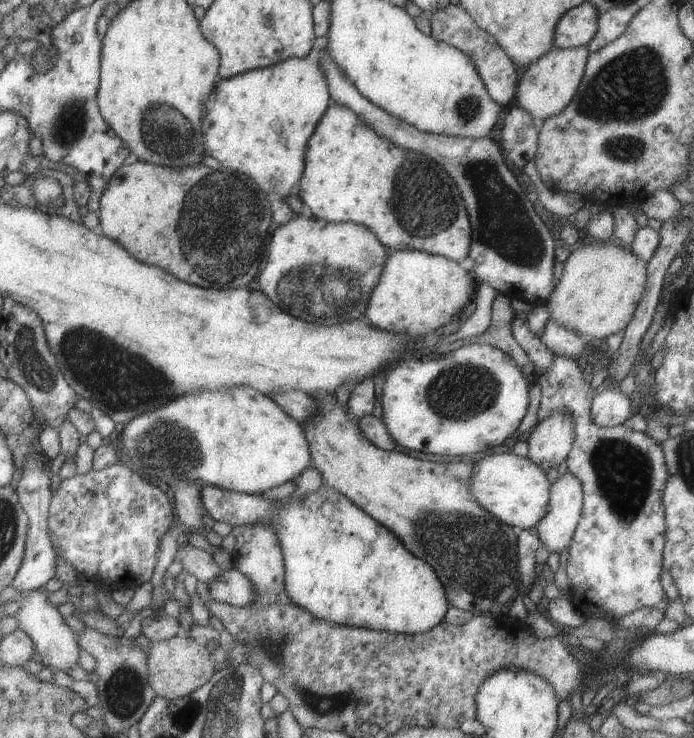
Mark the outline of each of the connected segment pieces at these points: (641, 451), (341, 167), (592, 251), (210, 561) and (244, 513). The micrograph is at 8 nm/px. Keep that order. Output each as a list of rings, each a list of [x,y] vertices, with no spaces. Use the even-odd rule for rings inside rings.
[[[514,317],[511,322],[511,331],[514,338],[518,341],[518,344],[526,351],[526,354],[530,357],[532,364],[535,368],[535,378],[542,387],[542,396],[539,411],[537,417],[539,422],[542,422],[552,413],[557,410],[567,411],[570,416],[573,417],[575,439],[566,459],[566,464],[569,468],[569,472],[572,473],[580,482],[583,488],[583,507],[581,520],[576,527],[576,532],[572,537],[571,543],[569,544],[569,560],[566,565],[567,576],[571,580],[571,587],[569,593],[569,600],[582,611],[586,617],[594,616],[594,610],[602,610],[600,616],[604,616],[605,619],[616,623],[622,616],[630,614],[645,606],[658,608],[663,612],[668,606],[669,598],[665,597],[662,584],[660,584],[660,573],[663,569],[663,550],[665,547],[666,538],[666,523],[665,523],[665,504],[662,498],[666,481],[668,478],[667,466],[664,456],[664,451],[661,443],[656,442],[648,433],[642,431],[635,431],[626,428],[623,424],[615,427],[601,427],[598,426],[591,417],[591,404],[593,401],[593,388],[590,384],[582,377],[582,362],[576,360],[574,357],[555,355],[543,342],[540,335],[535,335],[529,327],[529,322],[521,320],[520,318]]]
[[[332,100],[330,106],[326,109],[326,112],[322,115],[320,122],[316,125],[310,140],[307,142],[306,154],[305,154],[305,167],[300,179],[297,194],[302,198],[302,202],[311,208],[313,216],[317,219],[322,219],[331,223],[343,223],[352,222],[366,225],[378,238],[380,242],[388,248],[394,248],[392,251],[403,251],[410,249],[413,251],[427,252],[431,255],[445,256],[446,258],[460,262],[469,256],[469,250],[472,240],[472,227],[469,219],[469,214],[466,212],[466,206],[464,206],[464,200],[460,196],[460,190],[458,186],[454,184],[454,180],[450,180],[450,174],[440,166],[440,164],[434,164],[434,160],[430,160],[428,156],[422,156],[420,152],[410,152],[410,150],[404,150],[391,143],[385,136],[379,135],[369,124],[363,122],[354,111],[350,108],[344,107],[341,104]],[[408,232],[438,232],[436,236],[430,236],[430,238],[414,238],[410,236]]]
[[[583,240],[570,249],[562,278],[554,287],[553,293],[546,303],[551,318],[555,323],[576,331],[593,343],[604,343],[610,334],[624,330],[632,320],[638,301],[644,294],[647,281],[647,262],[642,260],[634,251],[609,243]]]
[[[189,540],[183,546],[179,546],[174,559],[180,560],[185,574],[193,574],[197,580],[207,584],[222,571],[213,555],[190,544]]]
[[[201,485],[200,490],[202,504],[215,521],[219,520],[220,522],[228,523],[233,527],[254,523],[268,523],[271,527],[275,528],[278,535],[279,546],[284,555],[285,590],[287,595],[293,600],[294,605],[298,605],[300,608],[311,612],[314,618],[345,627],[360,627],[371,631],[390,631],[391,633],[404,633],[407,635],[415,635],[416,633],[420,634],[429,631],[431,628],[438,626],[445,620],[450,604],[447,599],[447,592],[438,576],[436,576],[434,568],[427,562],[424,562],[424,560],[420,560],[420,558],[414,556],[414,554],[410,554],[410,552],[404,548],[404,544],[400,542],[400,539],[397,536],[394,536],[392,531],[389,531],[383,524],[378,524],[372,516],[366,514],[362,508],[356,506],[356,504],[354,504],[347,496],[344,496],[335,488],[323,486],[321,489],[309,493],[302,499],[288,498],[288,503],[284,503],[283,500],[264,500],[262,495],[251,495],[226,489],[222,490],[221,488],[212,485]]]

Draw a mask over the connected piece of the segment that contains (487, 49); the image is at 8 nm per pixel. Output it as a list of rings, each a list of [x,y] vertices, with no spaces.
[[[446,5],[434,11],[431,17],[431,37],[467,54],[472,59],[480,78],[488,89],[489,95],[502,108],[508,106],[508,102],[517,95],[517,84],[520,77],[518,75],[519,68],[506,54],[496,38],[480,28],[462,5]]]

